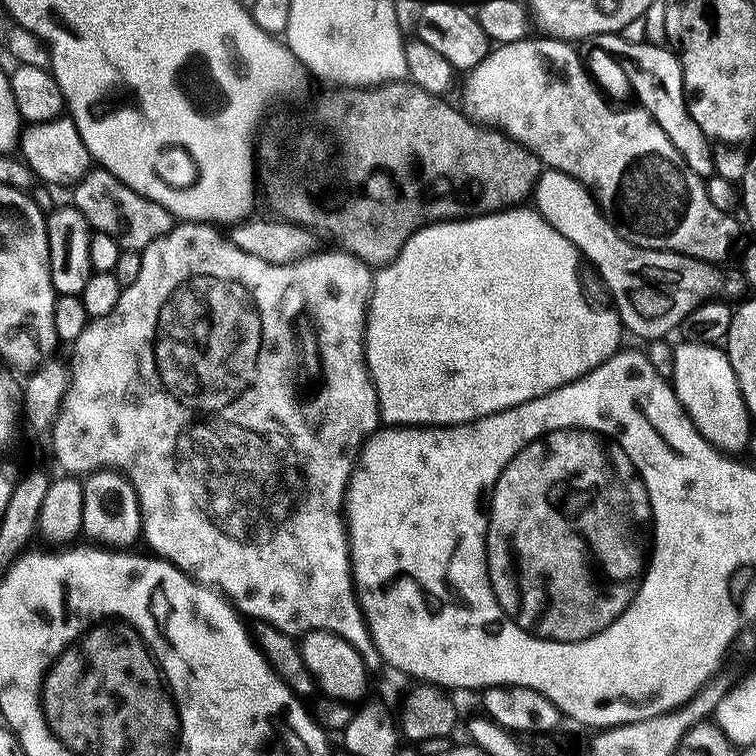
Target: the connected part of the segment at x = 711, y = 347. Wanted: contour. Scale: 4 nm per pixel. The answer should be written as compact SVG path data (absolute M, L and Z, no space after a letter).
M683 343L675 345L674 374L670 381L676 389L680 405L684 407L684 412L692 419L702 438L709 440L714 447L721 450L743 449L753 435L753 421L746 415L744 395L736 387L736 375L728 366L727 351L718 350L715 344Z

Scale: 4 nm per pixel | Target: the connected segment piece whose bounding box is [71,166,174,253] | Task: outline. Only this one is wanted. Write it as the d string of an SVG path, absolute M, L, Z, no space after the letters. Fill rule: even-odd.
M99 166L89 167L87 174L76 181L71 192L71 203L82 213L89 229L110 234L110 238L114 238L114 242L118 242L125 252L143 252L146 246L161 240L174 226L172 213L161 204L130 190L130 186Z

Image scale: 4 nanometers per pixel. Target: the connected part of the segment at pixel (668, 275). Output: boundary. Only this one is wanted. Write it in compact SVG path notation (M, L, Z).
M541 171L536 179L535 200L534 208L539 212L540 217L550 226L554 226L558 234L565 236L587 263L589 260L596 267L601 282L608 287L608 292L612 295L613 302L611 303L614 305L615 312L620 315L621 325L627 331L629 328L634 335L648 336L647 338L667 337L669 335L667 332L672 332L675 328L677 331L683 325L685 318L699 304L713 299L719 293L716 291L720 288L720 276L712 269L715 267L711 263L696 260L692 256L683 256L677 252L659 252L649 248L639 248L623 240L614 230L612 223L601 212L599 204L596 203L596 197L574 177L564 172Z

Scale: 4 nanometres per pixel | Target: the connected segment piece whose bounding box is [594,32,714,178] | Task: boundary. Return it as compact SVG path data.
M607 32L595 37L594 44L600 52L613 56L620 63L624 76L630 87L636 91L639 107L645 108L662 126L666 138L674 142L678 154L686 166L701 178L707 178L714 172L714 148L707 138L698 130L698 122L688 113L688 102L684 95L684 75L680 69L680 57L667 47L647 42L626 41L620 34Z

